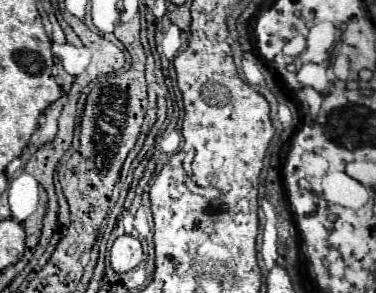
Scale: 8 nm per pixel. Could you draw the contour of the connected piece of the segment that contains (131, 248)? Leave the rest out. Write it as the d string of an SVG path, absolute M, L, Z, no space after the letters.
M120 235L110 251L110 263L116 273L126 273L142 261L142 245L132 235Z

